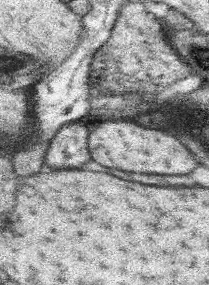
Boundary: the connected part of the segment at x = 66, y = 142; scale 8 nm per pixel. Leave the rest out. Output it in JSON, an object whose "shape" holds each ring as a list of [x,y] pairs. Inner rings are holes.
{"shape":[[[75,121],[67,124],[52,141],[47,154],[48,164],[56,170],[84,166],[84,170],[98,170],[100,168],[100,170],[112,172],[112,168],[104,168],[104,166],[98,166],[98,162],[90,162],[92,160],[91,130],[92,126],[84,125],[82,122]]]}

